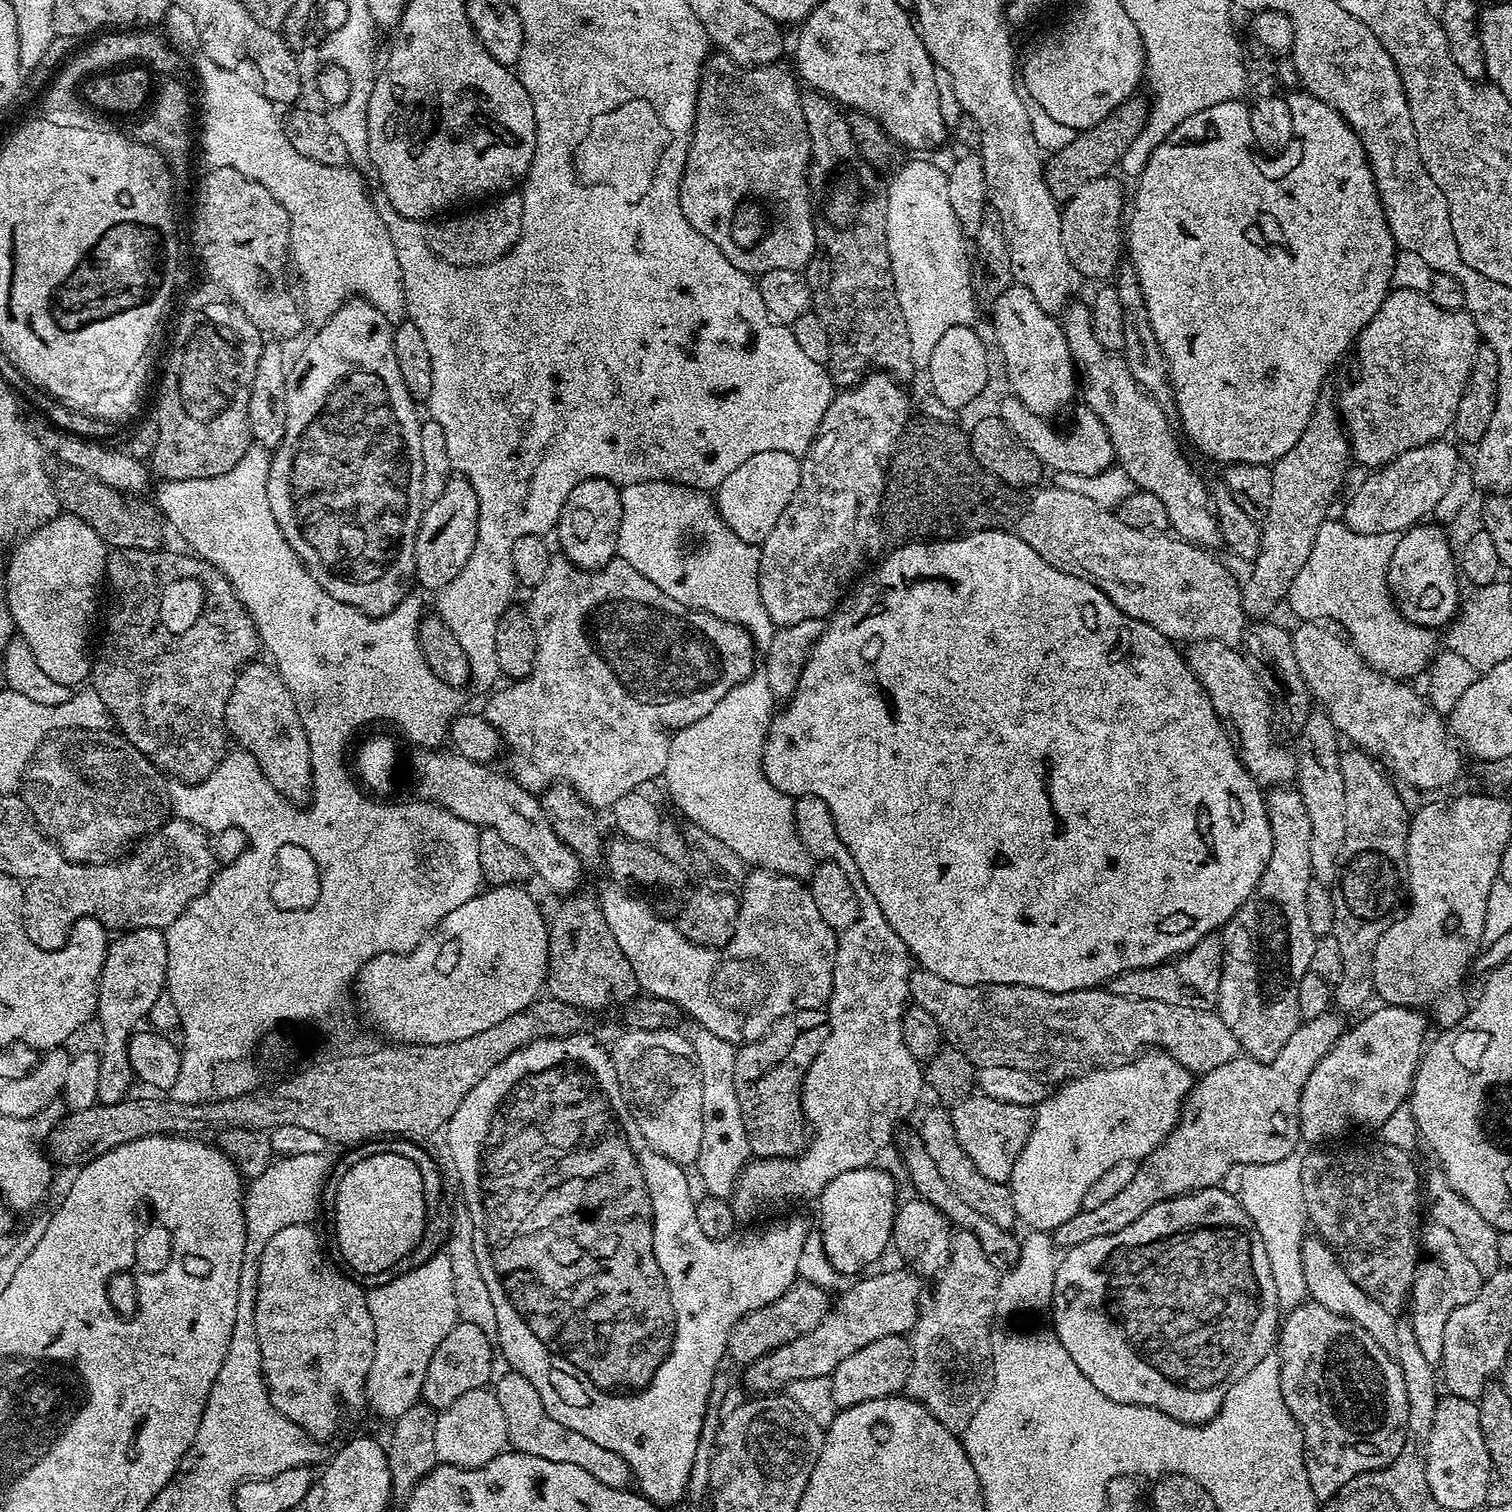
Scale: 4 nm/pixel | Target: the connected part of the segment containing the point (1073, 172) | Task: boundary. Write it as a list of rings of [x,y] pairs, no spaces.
[[[1139,98],[1126,100],[1112,111],[1102,122],[1093,128],[1077,131],[1074,142],[1070,146],[1062,146],[1062,150],[1051,153],[1044,164],[1044,182],[1052,197],[1057,202],[1069,200],[1088,180],[1099,176],[1107,176],[1119,165],[1126,154],[1130,142],[1144,129],[1148,120],[1148,108]]]

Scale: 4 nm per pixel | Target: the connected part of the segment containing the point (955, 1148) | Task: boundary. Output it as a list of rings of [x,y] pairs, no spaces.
[[[935,1107],[921,1118],[918,1131],[922,1138],[922,1146],[926,1146],[926,1154],[930,1154],[930,1158],[934,1158],[934,1166],[938,1166],[938,1174],[942,1174],[942,1178],[946,1178],[950,1190],[954,1194],[958,1194],[958,1198],[962,1198],[962,1202],[966,1202],[966,1206],[974,1206],[974,1210],[978,1210],[978,1214],[998,1222],[998,1226],[1012,1228],[1017,1223],[1017,1219],[1011,1187],[1008,1184],[999,1184],[986,1178],[986,1174],[982,1174],[982,1170],[978,1170],[978,1166],[974,1166],[970,1154],[966,1154],[966,1150],[962,1150],[962,1146],[958,1142],[951,1115],[943,1107]]]

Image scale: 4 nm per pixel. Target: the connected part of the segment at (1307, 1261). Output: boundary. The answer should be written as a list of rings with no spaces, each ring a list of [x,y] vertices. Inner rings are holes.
[[[1316,1234],[1309,1235],[1302,1246],[1302,1270],[1306,1273],[1309,1297],[1315,1303],[1326,1306],[1328,1310],[1334,1310],[1334,1314],[1350,1318],[1358,1326],[1362,1326],[1362,1330],[1369,1332],[1379,1342],[1380,1347],[1390,1354],[1395,1353],[1398,1346],[1397,1317],[1378,1302],[1374,1302],[1374,1298],[1366,1294],[1366,1290],[1352,1283],[1342,1261],[1336,1257],[1328,1243]]]

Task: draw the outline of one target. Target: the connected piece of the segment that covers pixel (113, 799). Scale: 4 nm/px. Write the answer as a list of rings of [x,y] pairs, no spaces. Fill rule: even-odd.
[[[100,730],[95,736],[96,744],[86,745],[73,756],[68,756],[67,750],[56,738],[45,740],[37,748],[22,777],[22,799],[26,802],[28,813],[34,817],[45,836],[53,844],[60,845],[60,853],[66,859],[77,862],[96,862],[101,858],[115,857],[125,851],[124,844],[131,845],[165,827],[169,819],[167,816],[170,816],[170,784],[165,773],[115,731]]]

